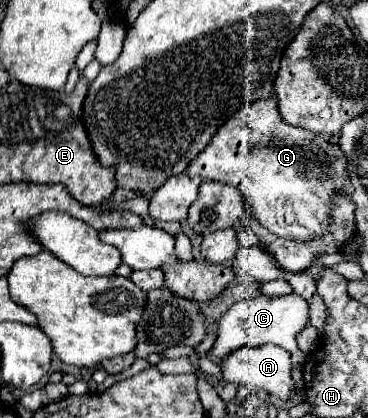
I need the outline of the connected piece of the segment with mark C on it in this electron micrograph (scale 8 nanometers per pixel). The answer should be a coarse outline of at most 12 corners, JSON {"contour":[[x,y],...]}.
{"contour":[[292,292],[228,308],[210,358],[278,344],[300,368],[310,302]]}

